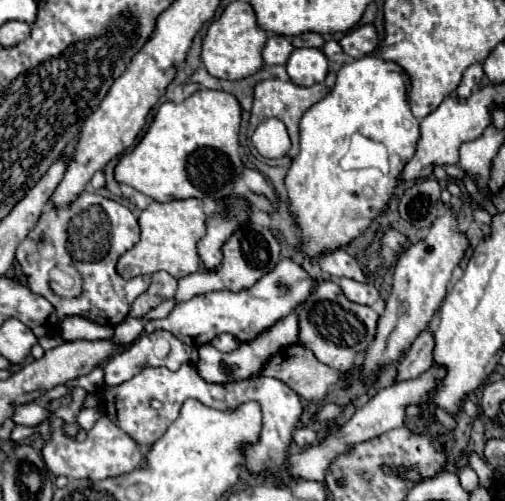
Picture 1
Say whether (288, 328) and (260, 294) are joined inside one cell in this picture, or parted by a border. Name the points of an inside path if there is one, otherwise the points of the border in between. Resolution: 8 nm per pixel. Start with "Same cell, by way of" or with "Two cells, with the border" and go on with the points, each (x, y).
Two cells, with the border (239, 343), (251, 342), (260, 334), (275, 326), (276, 322), (287, 318), (288, 314), (291, 314), (293, 306)

